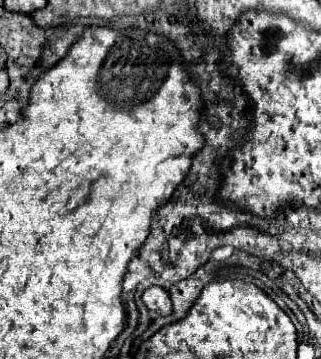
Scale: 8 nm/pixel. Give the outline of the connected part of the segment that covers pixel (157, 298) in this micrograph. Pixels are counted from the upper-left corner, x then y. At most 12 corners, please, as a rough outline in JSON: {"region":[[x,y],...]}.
{"region":[[148,287],[142,295],[146,307],[158,315],[172,313],[166,289]]}

